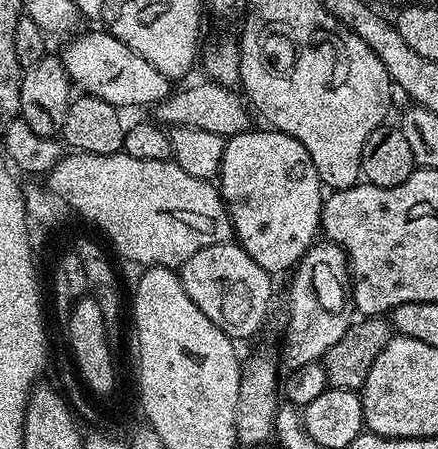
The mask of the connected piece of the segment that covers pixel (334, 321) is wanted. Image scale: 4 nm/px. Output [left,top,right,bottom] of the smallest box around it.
[281,240,351,369]

